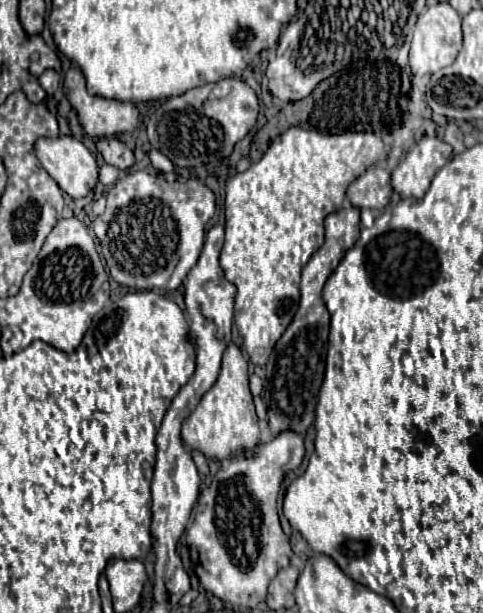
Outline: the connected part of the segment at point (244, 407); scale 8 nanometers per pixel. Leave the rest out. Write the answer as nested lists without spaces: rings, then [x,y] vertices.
[[[230,343],[226,347],[216,383],[210,387],[208,393],[204,393],[200,403],[182,423],[182,441],[186,443],[186,447],[198,449],[206,457],[214,459],[228,459],[238,449],[252,451],[252,447],[256,447],[256,443],[260,441],[258,417],[248,387],[248,361],[244,359],[242,349],[236,343]]]

